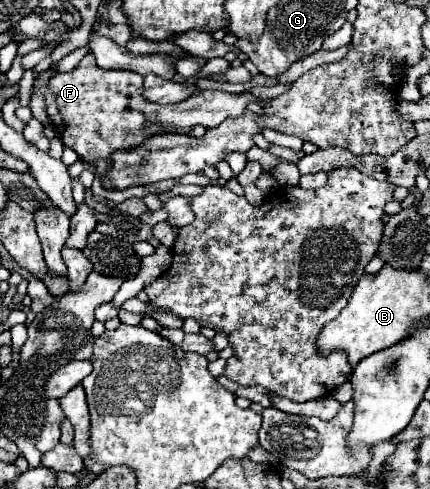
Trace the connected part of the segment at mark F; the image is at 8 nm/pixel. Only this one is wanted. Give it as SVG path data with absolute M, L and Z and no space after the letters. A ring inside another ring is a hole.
M86 55L78 63L76 69L72 69L70 73L56 73L56 77L52 77L52 81L48 83L48 91L46 91L48 117L50 117L50 123L56 127L56 133L62 139L62 143L66 147L74 149L84 163L94 163L94 161L108 161L110 163L110 155L116 149L120 149L120 151L136 149L148 137L164 133L166 127L172 127L176 133L190 133L196 125L216 127L226 117L240 115L250 101L258 101L258 99L254 99L252 95L246 95L246 93L232 95L232 93L222 93L222 91L196 91L192 97L188 97L182 103L156 105L156 103L146 101L142 97L142 91L144 91L142 75L136 75L132 71L106 71L106 69L100 69L96 65L96 59L92 55Z

